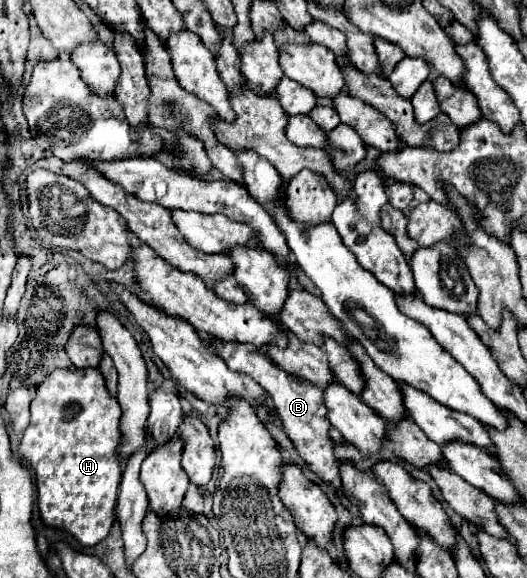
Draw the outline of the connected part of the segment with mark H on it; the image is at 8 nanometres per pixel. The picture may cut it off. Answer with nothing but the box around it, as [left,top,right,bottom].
[20,369,122,547]

